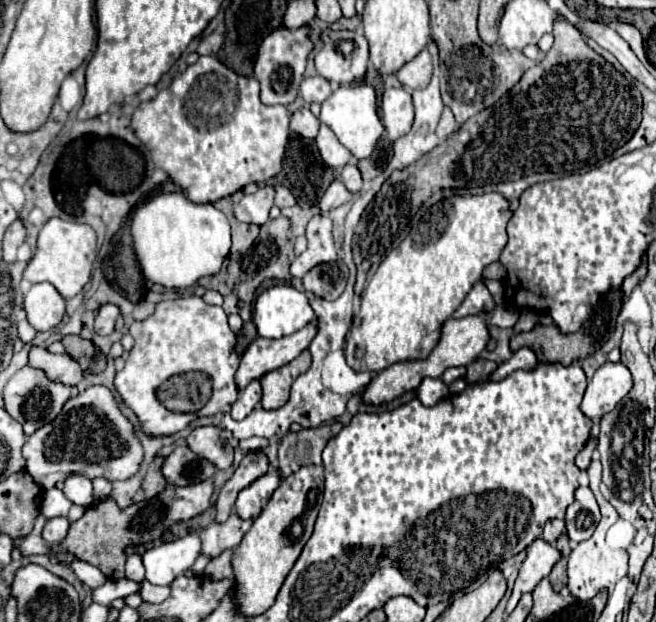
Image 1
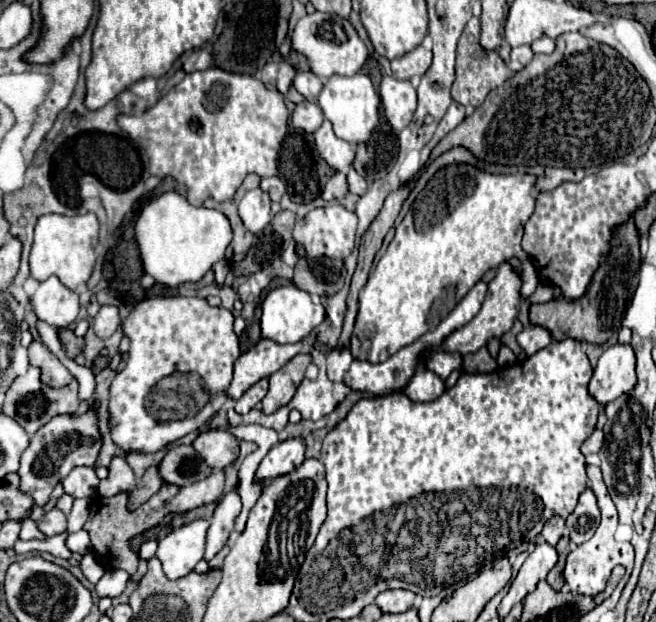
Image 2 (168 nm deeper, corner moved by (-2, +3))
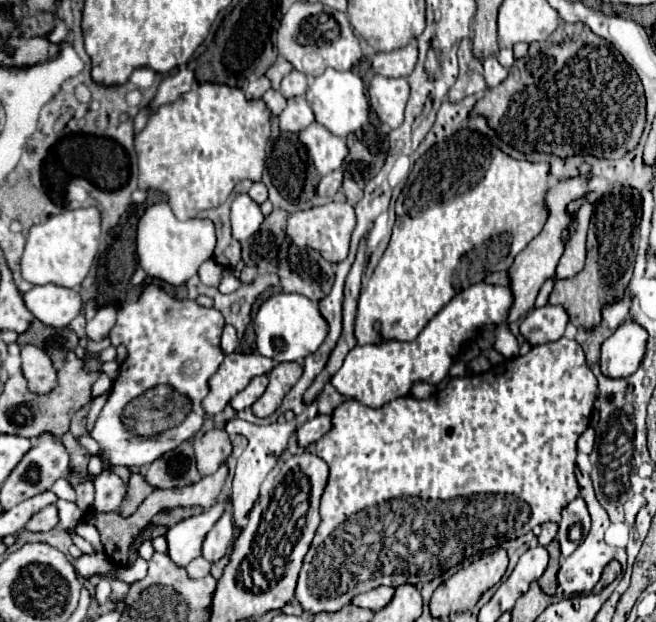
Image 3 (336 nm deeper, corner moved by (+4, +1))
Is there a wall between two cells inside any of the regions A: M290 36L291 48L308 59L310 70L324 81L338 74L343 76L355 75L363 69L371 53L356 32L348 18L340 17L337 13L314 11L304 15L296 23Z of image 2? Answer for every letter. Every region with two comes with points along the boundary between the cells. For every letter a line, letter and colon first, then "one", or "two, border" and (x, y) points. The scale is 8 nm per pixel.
A: one

